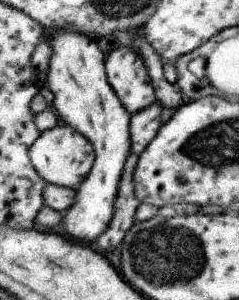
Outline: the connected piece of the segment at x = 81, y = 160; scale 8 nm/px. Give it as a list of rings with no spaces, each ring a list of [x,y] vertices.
[[[61,122],[58,127],[42,134],[42,137],[33,145],[32,154],[34,165],[47,182],[75,190],[85,181],[96,163],[93,143],[69,124]]]

